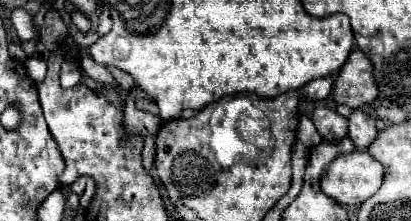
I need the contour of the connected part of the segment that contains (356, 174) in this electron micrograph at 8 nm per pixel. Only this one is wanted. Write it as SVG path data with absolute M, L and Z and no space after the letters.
M367 151L339 155L321 175L321 191L341 205L361 205L379 191L383 167Z

